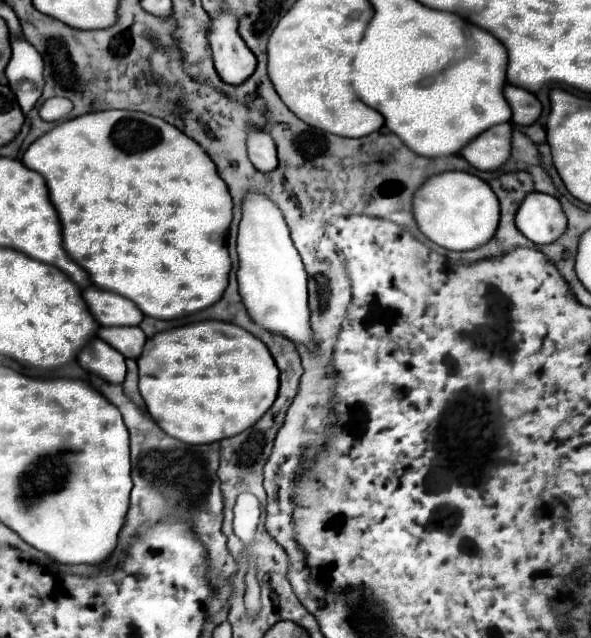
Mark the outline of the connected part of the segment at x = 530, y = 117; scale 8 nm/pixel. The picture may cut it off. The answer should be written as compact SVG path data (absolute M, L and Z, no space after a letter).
M507 84L505 86L505 98L507 98L507 102L509 102L511 110L513 110L511 122L517 124L517 126L535 124L537 118L543 112L541 102L537 100L537 96L531 94L531 92L525 92L523 88L517 88L517 86Z

